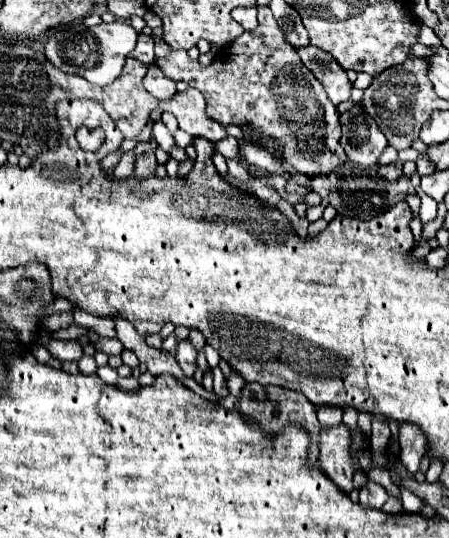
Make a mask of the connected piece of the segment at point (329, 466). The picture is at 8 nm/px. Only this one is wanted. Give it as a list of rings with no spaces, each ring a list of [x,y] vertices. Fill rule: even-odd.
[[[346,425],[324,429],[320,435],[320,469],[346,495],[352,491],[354,469],[350,465],[350,433]]]

